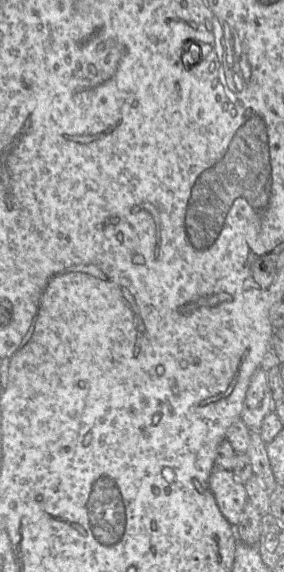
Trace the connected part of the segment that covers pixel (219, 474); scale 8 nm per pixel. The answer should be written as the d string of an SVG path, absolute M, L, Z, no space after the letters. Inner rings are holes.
M214 467L208 478L208 490L221 515L236 526L247 502L245 486L233 471Z

